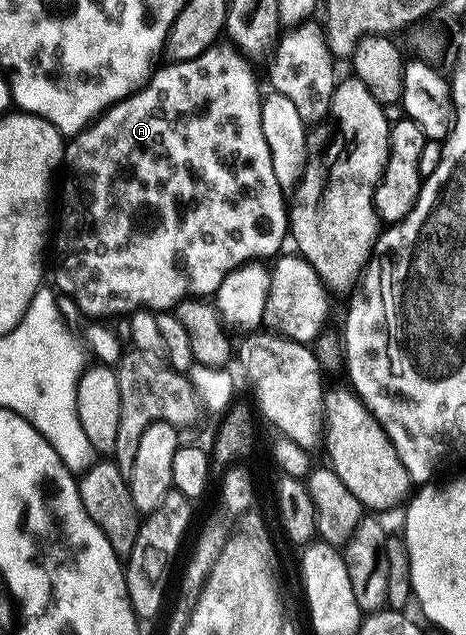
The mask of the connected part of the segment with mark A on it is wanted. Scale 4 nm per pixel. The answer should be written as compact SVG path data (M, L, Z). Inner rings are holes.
M226 40L209 46L200 56L187 62L170 62L163 70L155 69L141 90L111 106L65 143L64 162L74 162L70 206L74 206L78 214L60 218L62 235L56 240L56 250L66 250L66 262L60 262L62 270L53 267L52 278L53 285L74 301L83 315L91 314L91 319L106 320L109 314L129 316L139 308L170 312L187 296L213 295L224 276L238 266L255 260L273 259L283 249L282 241L288 238L288 202L282 199L282 185L276 180L276 172L272 172L272 152L268 152L268 140L264 140L264 128L260 124L263 95L258 94L258 78L250 62L247 55Z

